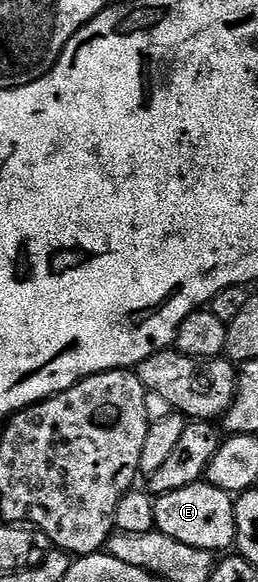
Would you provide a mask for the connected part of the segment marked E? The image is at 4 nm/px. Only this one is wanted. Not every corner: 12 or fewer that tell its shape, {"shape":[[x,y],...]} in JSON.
{"shape":[[205,482],[155,499],[154,527],[225,553],[238,534],[231,493]]}

